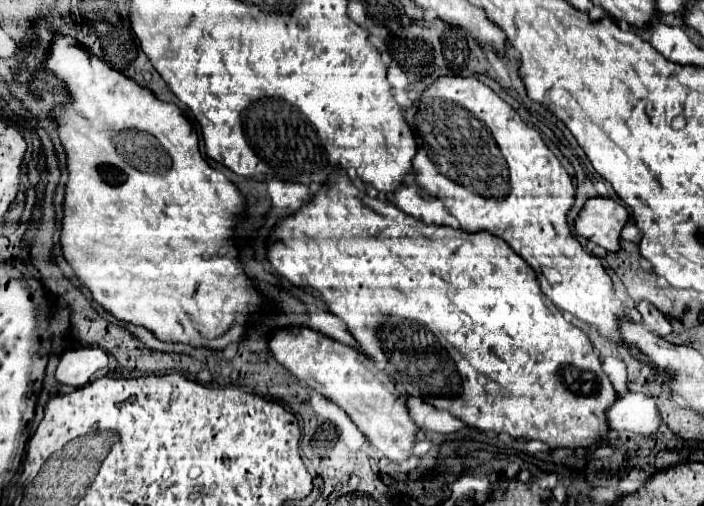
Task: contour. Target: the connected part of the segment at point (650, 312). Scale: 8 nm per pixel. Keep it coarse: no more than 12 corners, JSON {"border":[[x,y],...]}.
{"border":[[648,300],[638,304],[642,320],[658,334],[672,330],[670,320]]}

